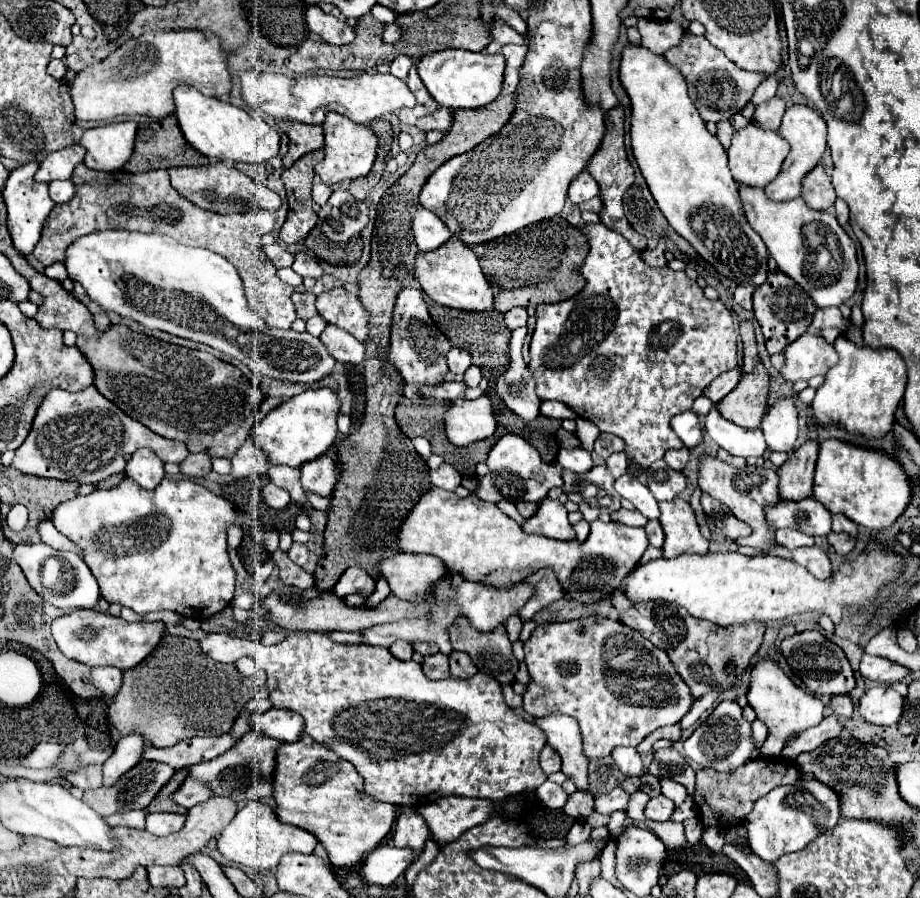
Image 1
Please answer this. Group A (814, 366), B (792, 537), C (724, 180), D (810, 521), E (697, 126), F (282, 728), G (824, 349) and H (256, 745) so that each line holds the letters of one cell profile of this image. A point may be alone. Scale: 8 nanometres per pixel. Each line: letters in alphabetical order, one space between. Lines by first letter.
A G
B
C E
D
F
H

